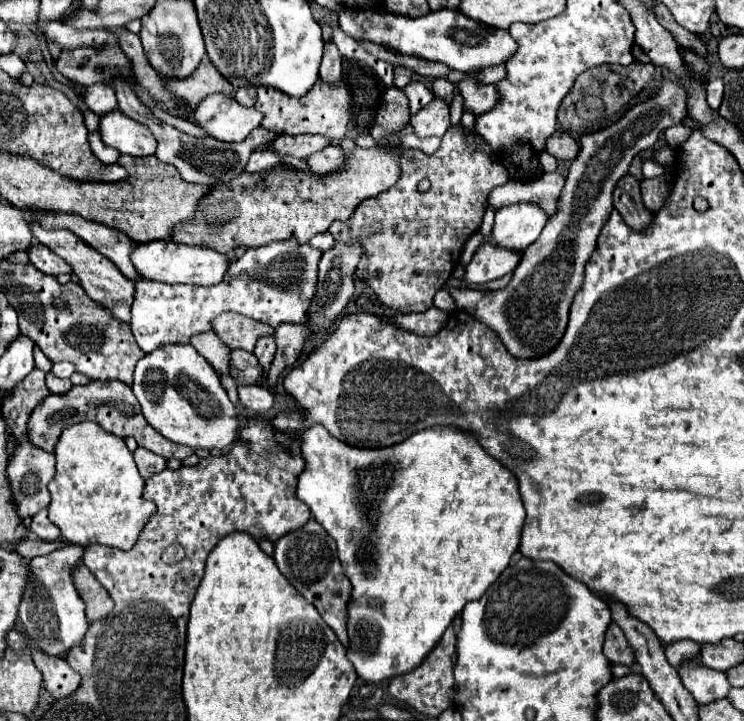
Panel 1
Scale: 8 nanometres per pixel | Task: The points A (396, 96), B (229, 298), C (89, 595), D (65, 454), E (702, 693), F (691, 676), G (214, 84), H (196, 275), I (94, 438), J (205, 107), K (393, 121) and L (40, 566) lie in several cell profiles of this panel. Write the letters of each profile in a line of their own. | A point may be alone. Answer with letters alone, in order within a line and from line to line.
A K
B
C
D I
E F
G
H
J
L

